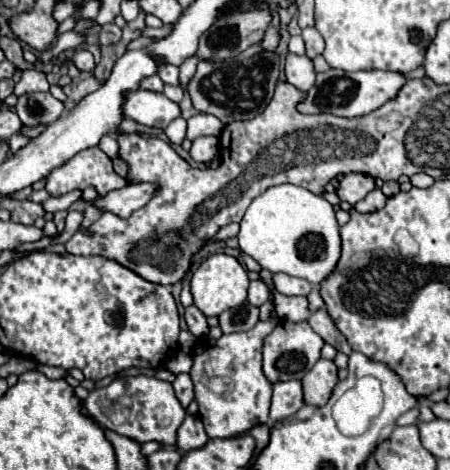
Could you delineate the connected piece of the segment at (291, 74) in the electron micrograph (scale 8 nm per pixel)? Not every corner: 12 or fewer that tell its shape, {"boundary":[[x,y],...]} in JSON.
{"boundary":[[287,55],[285,77],[301,91],[315,85],[313,61]]}

